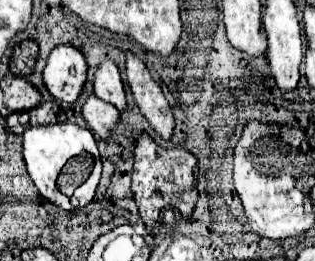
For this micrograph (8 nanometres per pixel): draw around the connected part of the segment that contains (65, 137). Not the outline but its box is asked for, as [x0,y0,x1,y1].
[23,122,101,210]

